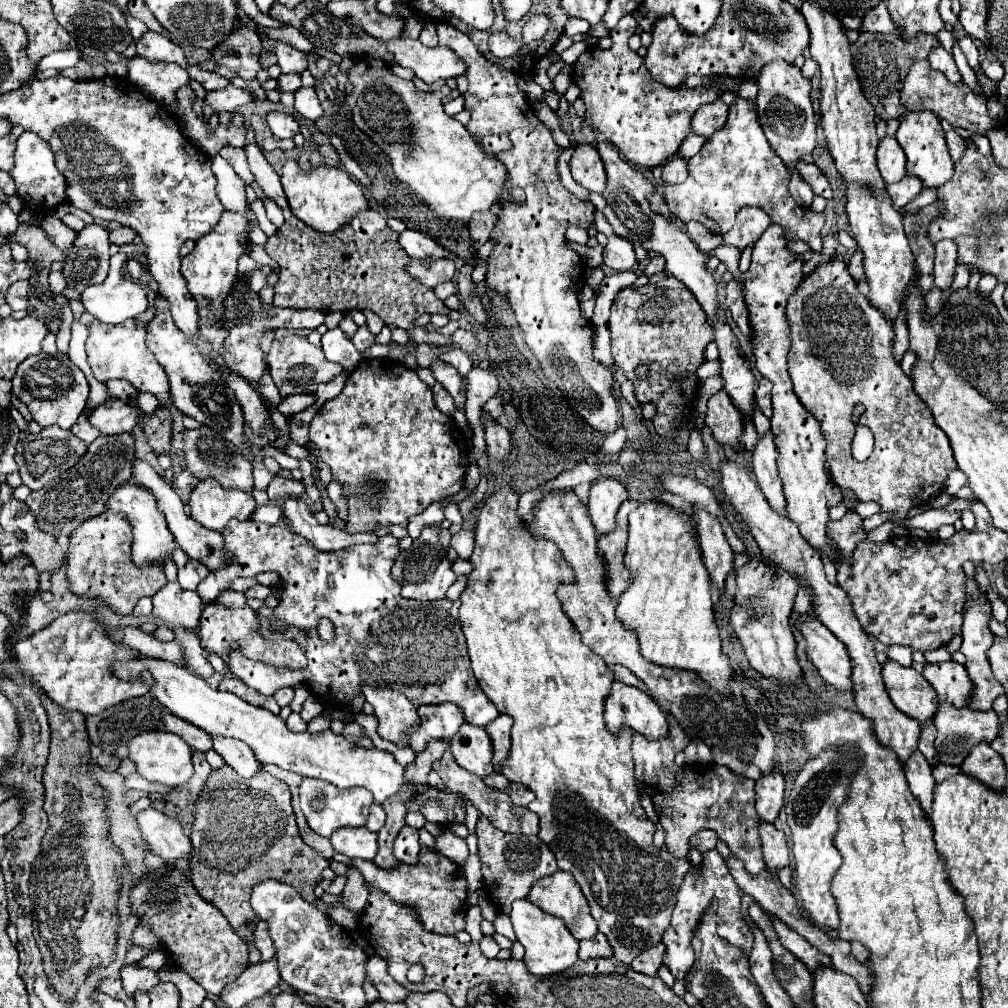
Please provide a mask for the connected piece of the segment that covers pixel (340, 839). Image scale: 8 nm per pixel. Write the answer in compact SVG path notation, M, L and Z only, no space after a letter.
M366 826L360 828L340 828L332 834L332 846L336 852L348 858L374 860L378 852L378 834L368 832Z

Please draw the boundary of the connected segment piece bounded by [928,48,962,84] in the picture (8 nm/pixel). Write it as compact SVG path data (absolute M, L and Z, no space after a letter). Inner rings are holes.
M936 48L936 50L928 56L928 60L930 60L932 68L938 70L938 72L942 72L952 84L958 84L958 82L962 80L960 72L958 72L958 68L956 68L956 64L954 64L954 58L952 58L944 48Z

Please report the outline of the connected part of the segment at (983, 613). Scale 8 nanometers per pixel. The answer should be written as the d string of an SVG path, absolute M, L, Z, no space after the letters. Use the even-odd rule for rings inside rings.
M966 578L966 610L964 610L964 628L962 628L962 648L960 652L966 656L966 670L968 676L972 676L974 684L976 684L976 700L972 700L972 708L974 710L990 710L992 708L992 700L1000 694L1004 694L1002 684L992 676L992 668L988 662L988 648L994 644L994 634L988 626L988 622L992 620L992 608L990 608L990 600L988 596L980 590L978 582L974 578Z

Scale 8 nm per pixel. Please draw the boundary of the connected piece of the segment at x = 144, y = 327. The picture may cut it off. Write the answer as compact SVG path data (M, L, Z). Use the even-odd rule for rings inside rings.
M94 320L88 324L88 340L86 340L86 352L88 352L88 362L92 366L94 378L98 382L106 382L110 378L124 378L132 386L136 386L140 392L150 392L150 394L162 394L168 392L168 376L164 368L156 358L148 352L146 346L146 334L148 334L148 324L140 320L126 320L122 324L108 326L100 320Z

